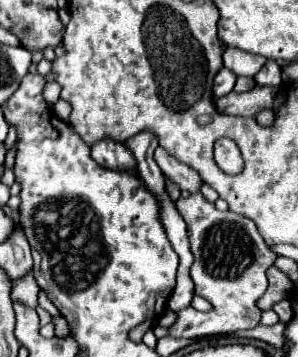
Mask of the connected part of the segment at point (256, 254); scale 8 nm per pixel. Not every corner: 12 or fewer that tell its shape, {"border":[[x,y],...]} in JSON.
{"border":[[154,151],[188,199],[176,201],[210,313],[182,309],[172,337],[260,323],[276,253],[254,221],[218,211],[198,173]]}

